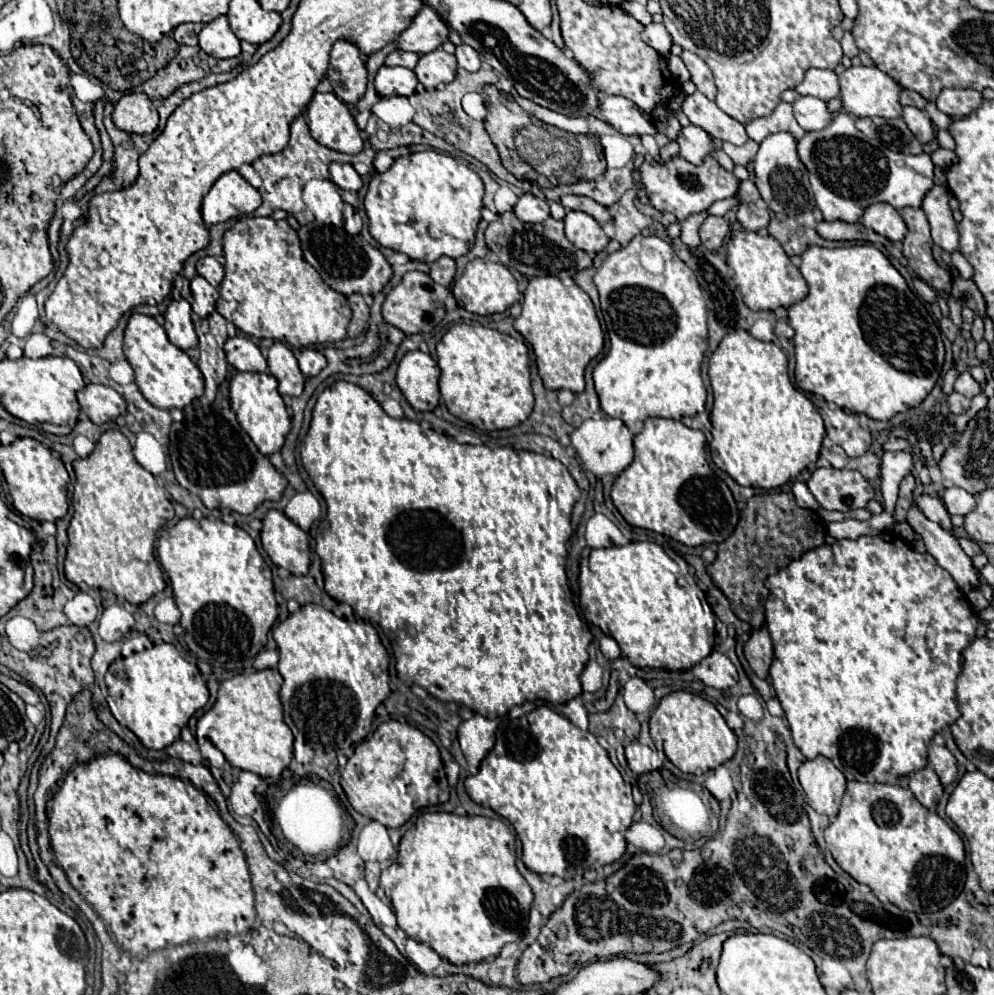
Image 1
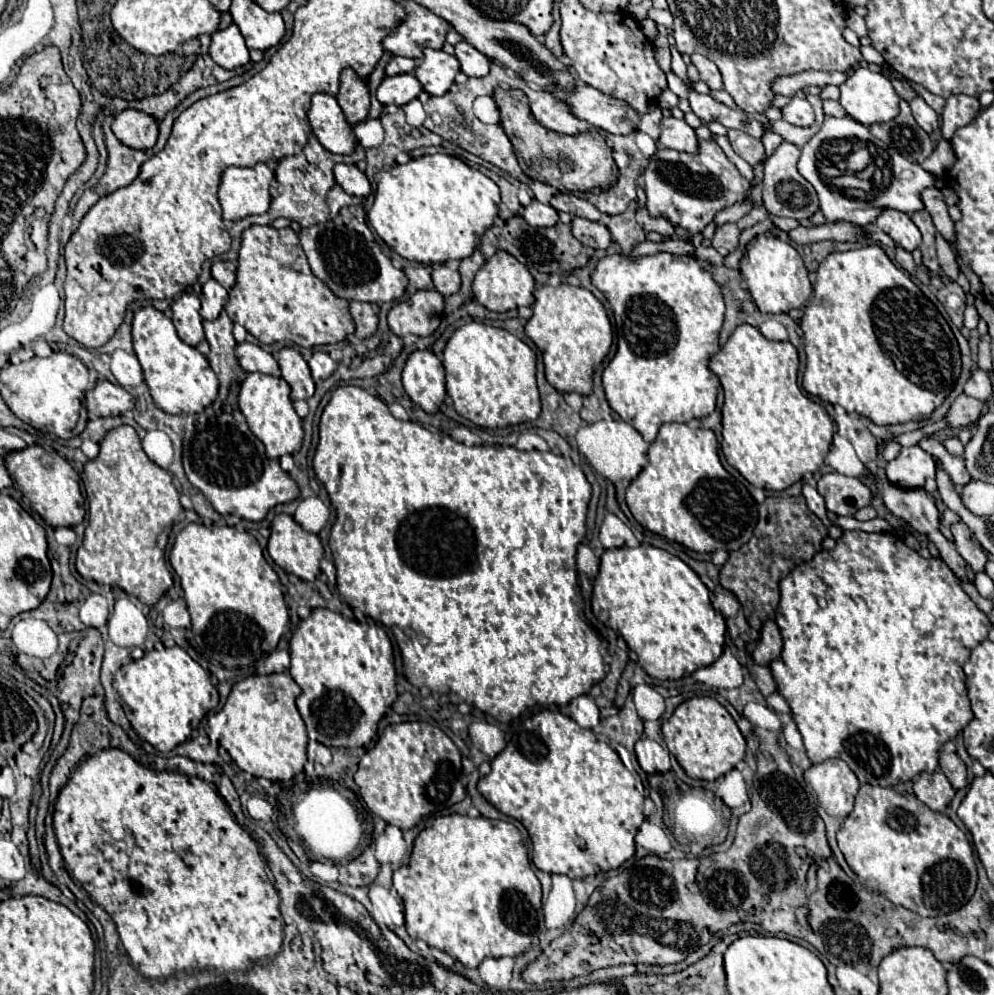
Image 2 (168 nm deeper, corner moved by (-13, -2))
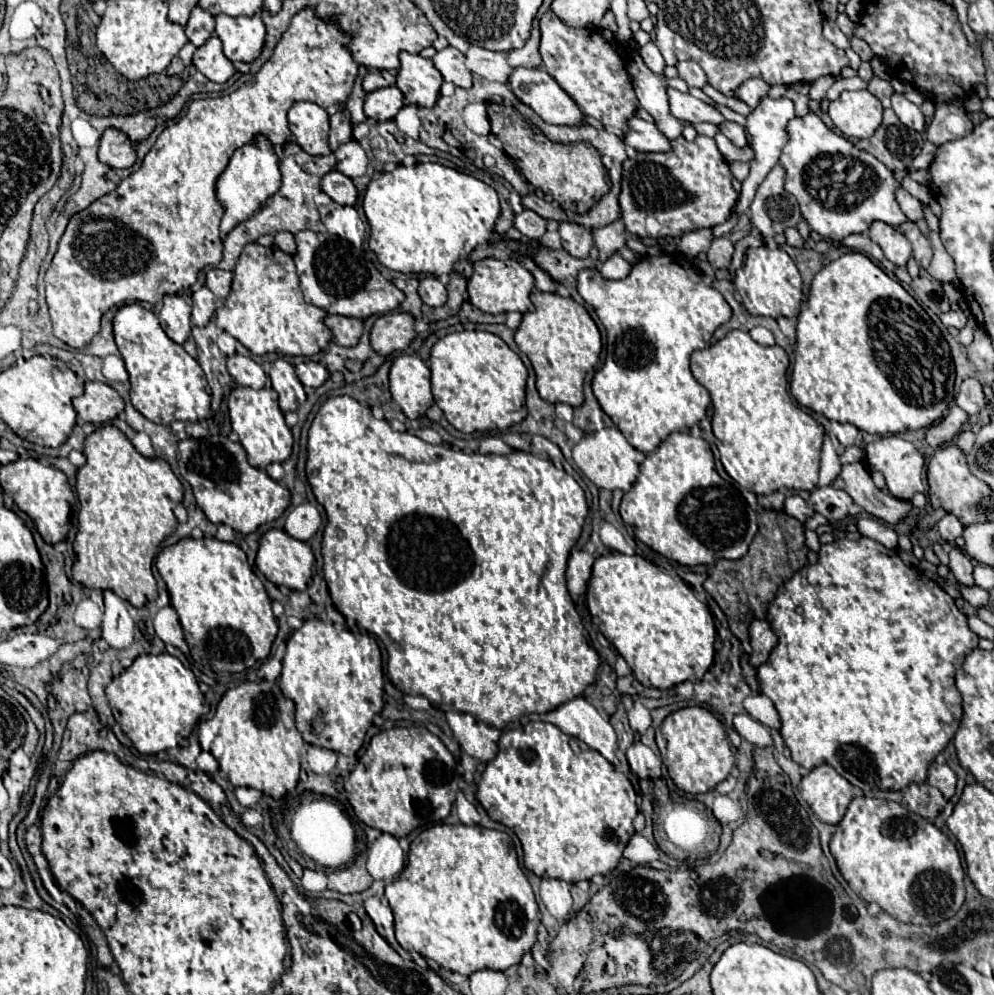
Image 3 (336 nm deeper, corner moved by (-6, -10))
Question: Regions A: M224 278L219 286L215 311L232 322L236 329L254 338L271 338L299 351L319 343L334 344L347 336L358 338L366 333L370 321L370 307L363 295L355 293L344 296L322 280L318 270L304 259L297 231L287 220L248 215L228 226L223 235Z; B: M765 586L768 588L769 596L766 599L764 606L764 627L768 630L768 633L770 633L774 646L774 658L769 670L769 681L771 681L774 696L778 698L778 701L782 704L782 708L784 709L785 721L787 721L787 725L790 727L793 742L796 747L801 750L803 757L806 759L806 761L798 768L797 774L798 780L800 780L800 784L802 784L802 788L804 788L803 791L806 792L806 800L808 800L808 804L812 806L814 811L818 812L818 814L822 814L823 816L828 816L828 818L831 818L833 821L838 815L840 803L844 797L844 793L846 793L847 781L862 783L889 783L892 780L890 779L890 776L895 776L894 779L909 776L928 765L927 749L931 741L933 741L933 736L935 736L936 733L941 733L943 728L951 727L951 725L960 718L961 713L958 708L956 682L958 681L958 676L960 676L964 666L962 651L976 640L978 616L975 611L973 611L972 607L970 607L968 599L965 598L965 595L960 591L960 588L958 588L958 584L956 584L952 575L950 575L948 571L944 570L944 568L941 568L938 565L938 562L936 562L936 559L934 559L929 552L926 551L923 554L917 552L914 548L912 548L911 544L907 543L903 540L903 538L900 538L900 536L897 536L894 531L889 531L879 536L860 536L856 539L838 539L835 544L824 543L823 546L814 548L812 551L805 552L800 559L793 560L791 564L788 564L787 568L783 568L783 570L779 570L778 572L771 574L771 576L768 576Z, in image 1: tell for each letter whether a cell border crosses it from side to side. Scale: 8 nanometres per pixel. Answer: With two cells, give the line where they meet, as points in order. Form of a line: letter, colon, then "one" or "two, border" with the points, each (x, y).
A: two, border (347, 296), (352, 313), (351, 320), (347, 325), (347, 335)
B: two, border (806, 759), (811, 759), (818, 754), (825, 755), (847, 780)

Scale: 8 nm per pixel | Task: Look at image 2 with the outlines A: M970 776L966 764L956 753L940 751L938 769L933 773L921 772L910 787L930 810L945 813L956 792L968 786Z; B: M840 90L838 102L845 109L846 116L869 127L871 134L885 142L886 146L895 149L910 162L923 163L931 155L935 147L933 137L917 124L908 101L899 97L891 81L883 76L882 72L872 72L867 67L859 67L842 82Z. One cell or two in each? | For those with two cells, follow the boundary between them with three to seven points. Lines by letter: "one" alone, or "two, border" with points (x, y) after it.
A: two, border (938, 769), (947, 779), (955, 790)
B: two, border (900, 97), (897, 115), (887, 121), (871, 123), (868, 126)

